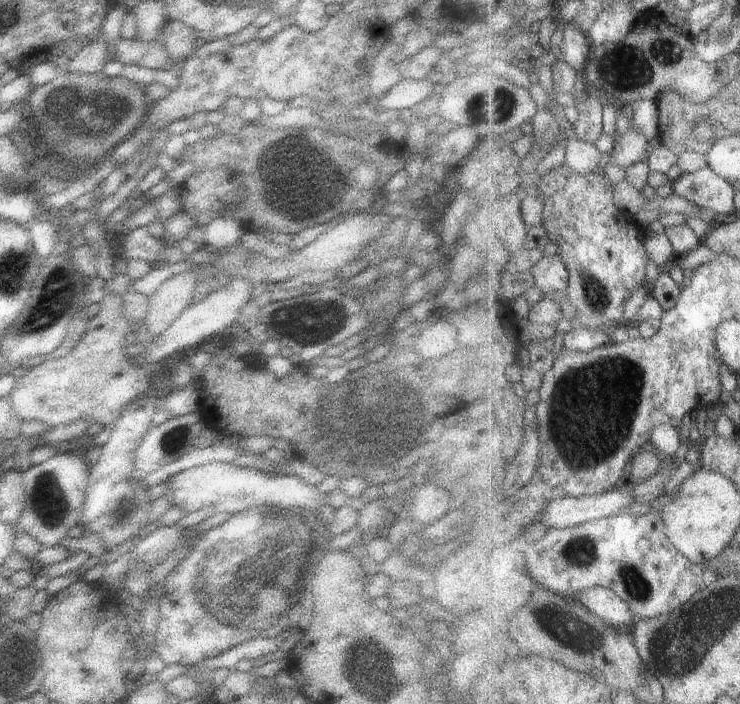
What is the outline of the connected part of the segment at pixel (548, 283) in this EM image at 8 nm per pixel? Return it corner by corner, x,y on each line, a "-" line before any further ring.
559,254
545,256
530,269
529,276
533,277
534,285
537,285
545,296
552,292
563,292
570,284
569,268

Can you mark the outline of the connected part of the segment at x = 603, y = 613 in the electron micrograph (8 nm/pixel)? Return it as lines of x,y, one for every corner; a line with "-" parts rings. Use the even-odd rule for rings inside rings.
591,588
591,592
584,592
576,599
620,631
630,631
636,622
628,602
611,588

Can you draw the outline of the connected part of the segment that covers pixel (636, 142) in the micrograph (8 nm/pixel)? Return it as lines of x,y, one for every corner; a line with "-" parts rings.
630,127
615,142
611,153
610,163
623,168
629,168
637,162
645,161
648,140
645,136
637,136
637,132

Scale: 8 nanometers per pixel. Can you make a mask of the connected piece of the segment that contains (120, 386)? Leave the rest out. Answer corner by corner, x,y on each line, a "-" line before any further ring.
105,291
99,302
97,314
88,320
81,340
63,358
55,359
48,356
43,363
35,365
24,376
15,380
8,396
12,410
24,423
39,421
47,423
51,428
57,425
65,426
83,417
88,418
91,424
114,426
123,409
132,400
141,394
152,393
152,374
135,366
126,354
125,336
128,332
129,323
122,313
122,295

